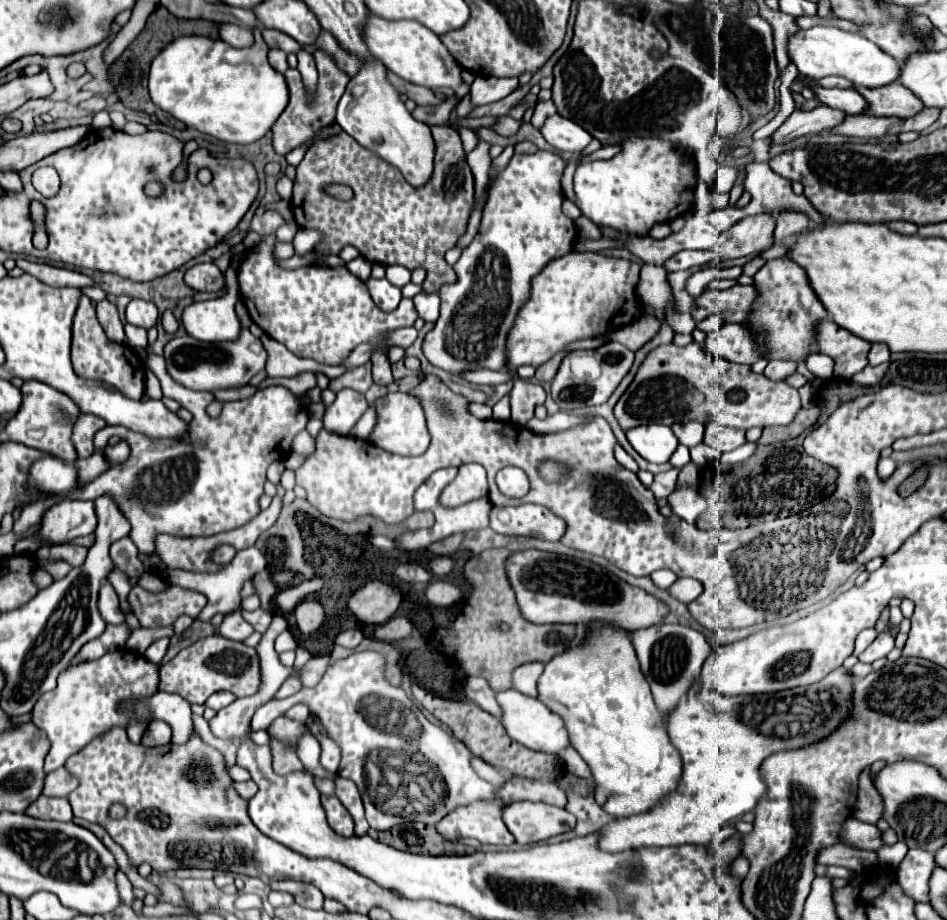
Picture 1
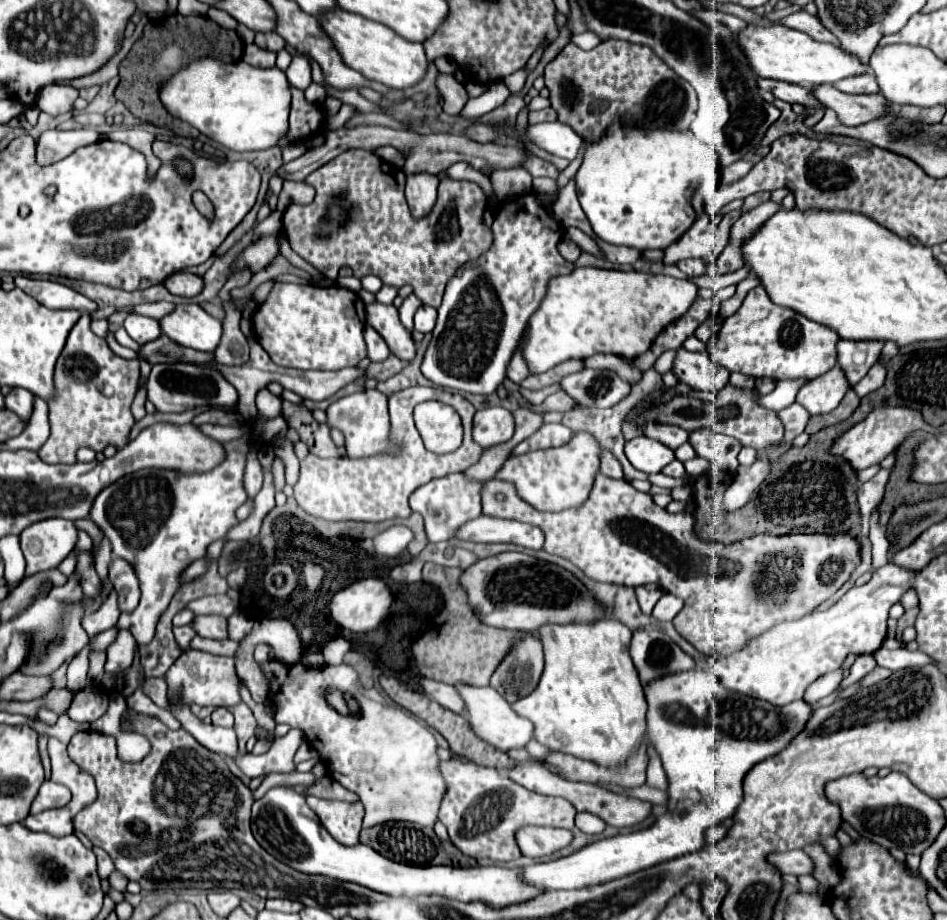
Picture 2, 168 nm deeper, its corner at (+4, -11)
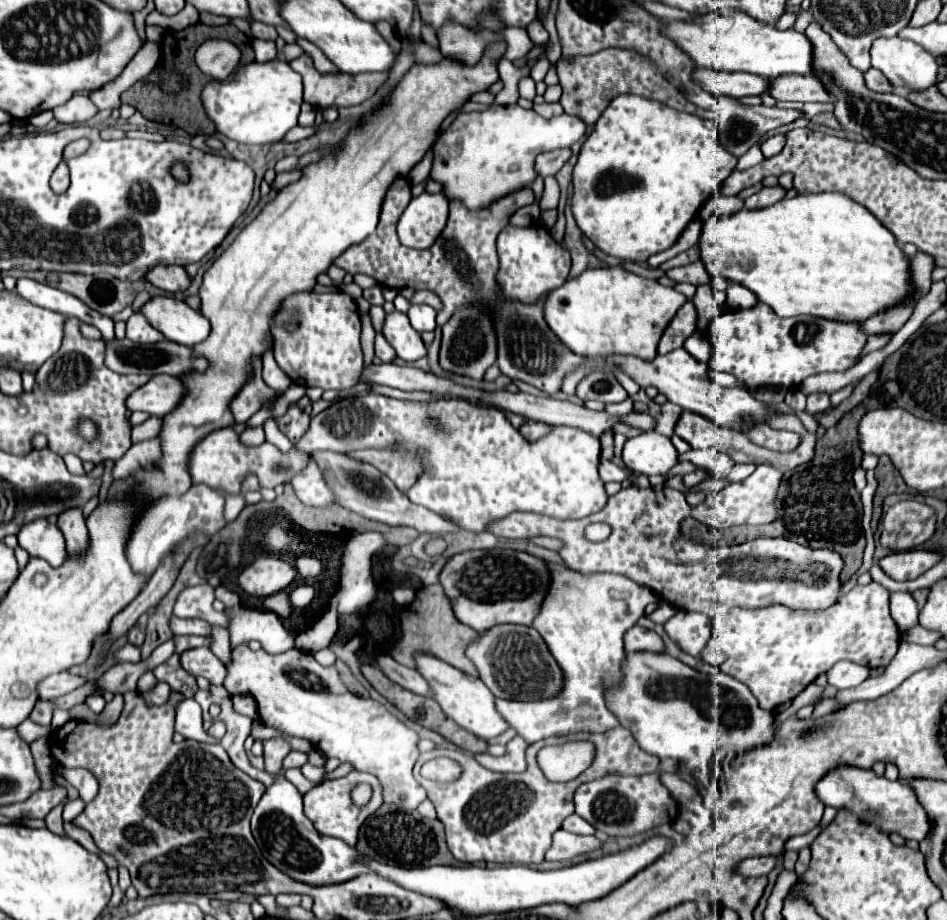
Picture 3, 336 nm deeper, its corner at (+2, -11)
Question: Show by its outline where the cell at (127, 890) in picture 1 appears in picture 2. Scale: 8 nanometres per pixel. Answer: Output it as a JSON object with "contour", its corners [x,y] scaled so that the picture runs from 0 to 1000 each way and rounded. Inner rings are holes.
{"contour":[[[99,922],[99,928],[103,933],[103,948],[106,948],[106,954],[114,954],[118,948],[120,948],[120,939],[116,935],[116,930],[108,924],[108,922]]]}

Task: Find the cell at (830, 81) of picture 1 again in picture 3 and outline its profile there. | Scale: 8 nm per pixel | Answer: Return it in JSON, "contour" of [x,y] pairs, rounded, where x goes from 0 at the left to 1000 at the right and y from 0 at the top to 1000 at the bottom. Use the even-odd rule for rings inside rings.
{"contour":[[[919,74],[912,80],[912,87],[914,87],[914,93],[923,100],[946,100],[946,96],[942,96],[942,91],[938,91],[938,85],[925,74]]]}

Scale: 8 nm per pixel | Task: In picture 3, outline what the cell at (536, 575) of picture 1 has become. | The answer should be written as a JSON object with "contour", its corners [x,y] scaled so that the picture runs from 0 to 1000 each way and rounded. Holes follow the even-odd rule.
{"contour":[[[536,596],[492,598],[479,602],[465,622],[465,637],[469,639],[482,672],[503,687],[534,676],[560,680],[579,643],[579,633],[581,622],[572,609]]]}

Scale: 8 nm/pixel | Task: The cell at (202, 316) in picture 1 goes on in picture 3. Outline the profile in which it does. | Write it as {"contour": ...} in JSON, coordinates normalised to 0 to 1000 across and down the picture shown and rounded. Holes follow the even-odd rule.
{"contour":[[[163,322],[150,335],[148,341],[173,363],[173,367],[188,374],[211,374],[222,363],[222,350],[203,337],[194,326],[180,322]]]}

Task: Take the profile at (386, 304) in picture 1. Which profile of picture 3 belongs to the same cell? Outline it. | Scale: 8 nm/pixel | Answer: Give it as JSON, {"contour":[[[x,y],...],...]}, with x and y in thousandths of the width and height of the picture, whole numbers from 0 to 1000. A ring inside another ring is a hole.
{"contour":[[[414,339],[408,343],[405,352],[405,367],[410,374],[418,380],[420,389],[429,393],[437,393],[446,387],[450,387],[450,376],[444,367],[444,363],[433,354],[433,348],[424,339]]]}

